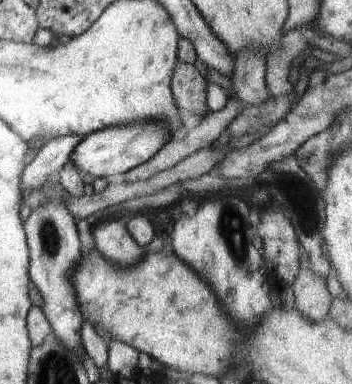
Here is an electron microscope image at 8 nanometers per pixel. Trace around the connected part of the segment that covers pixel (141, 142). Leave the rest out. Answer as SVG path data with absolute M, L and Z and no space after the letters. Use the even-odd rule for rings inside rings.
M141 122L141 124L127 124L117 128L105 128L101 132L89 134L77 145L69 158L79 174L90 174L94 178L107 178L121 174L147 162L162 146L169 141L169 132L157 122Z

